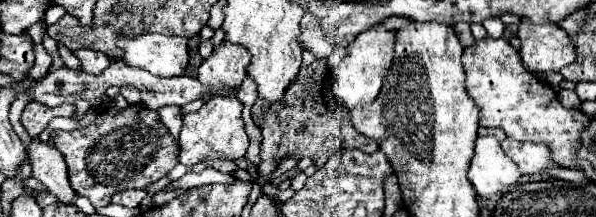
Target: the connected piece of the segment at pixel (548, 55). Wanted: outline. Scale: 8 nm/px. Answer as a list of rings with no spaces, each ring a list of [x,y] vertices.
[[[523,18],[519,22],[517,38],[521,42],[519,53],[523,64],[530,72],[561,70],[575,60],[575,46],[555,24],[533,24]]]

